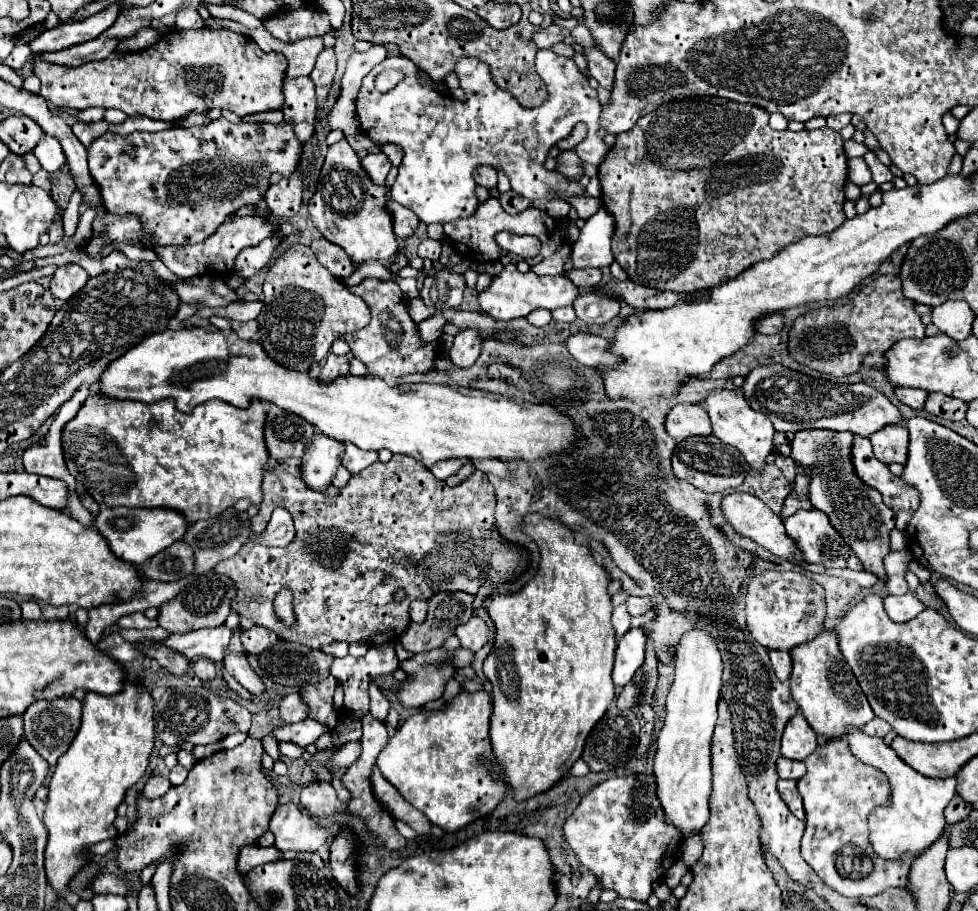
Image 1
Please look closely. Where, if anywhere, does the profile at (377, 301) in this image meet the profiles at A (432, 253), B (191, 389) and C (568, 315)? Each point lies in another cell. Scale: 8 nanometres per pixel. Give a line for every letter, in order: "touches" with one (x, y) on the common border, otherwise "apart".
A: apart
B: touches (376, 375)
C: apart

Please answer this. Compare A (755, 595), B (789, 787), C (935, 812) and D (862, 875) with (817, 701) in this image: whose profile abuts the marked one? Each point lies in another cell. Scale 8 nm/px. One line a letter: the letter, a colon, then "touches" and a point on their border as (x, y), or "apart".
A: touches (806, 641)
B: apart
C: touches (851, 730)
D: touches (836, 739)

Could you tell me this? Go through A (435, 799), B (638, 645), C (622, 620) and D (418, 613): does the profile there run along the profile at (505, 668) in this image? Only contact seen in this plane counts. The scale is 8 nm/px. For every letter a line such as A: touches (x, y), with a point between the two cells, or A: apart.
A: touches (489, 740)
B: touches (613, 664)
C: touches (611, 618)
D: apart

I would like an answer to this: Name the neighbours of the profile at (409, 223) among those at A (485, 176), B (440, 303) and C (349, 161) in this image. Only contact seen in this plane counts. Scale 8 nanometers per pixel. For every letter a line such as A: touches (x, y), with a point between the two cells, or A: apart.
A: apart
B: apart
C: touches (392, 220)

